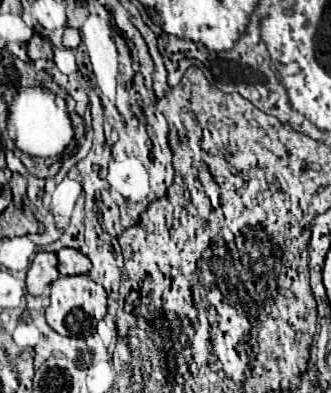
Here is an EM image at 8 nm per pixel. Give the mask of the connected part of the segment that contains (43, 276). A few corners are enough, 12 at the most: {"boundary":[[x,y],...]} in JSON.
{"boundary":[[39,251],[27,271],[27,291],[43,295],[59,277],[55,253]]}

